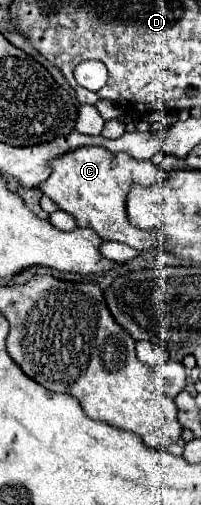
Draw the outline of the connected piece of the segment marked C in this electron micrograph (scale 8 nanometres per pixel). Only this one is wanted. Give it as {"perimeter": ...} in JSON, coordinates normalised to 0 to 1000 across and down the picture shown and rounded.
{"perimeter":[[[383,293],[264,321],[264,341],[194,372],[234,384],[303,416],[353,424],[403,451],[473,455],[502,471],[642,483],[682,495],[761,495],[831,479],[821,455],[701,455],[632,432],[622,392],[652,364],[791,368],[821,360],[831,341],[761,325],[761,317],[662,317],[632,305],[542,305],[512,293]]]}

